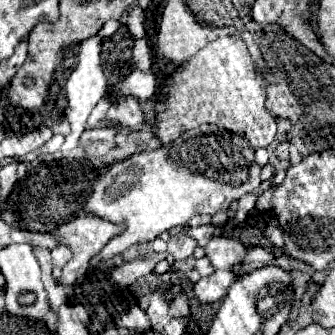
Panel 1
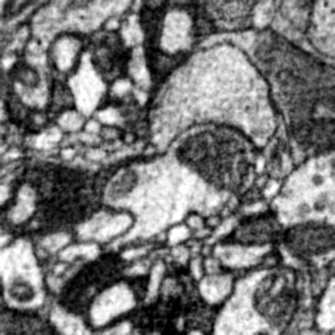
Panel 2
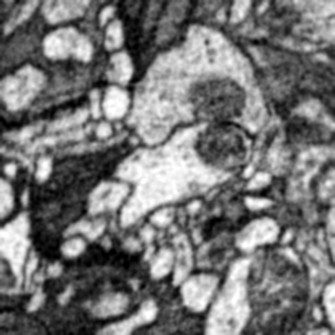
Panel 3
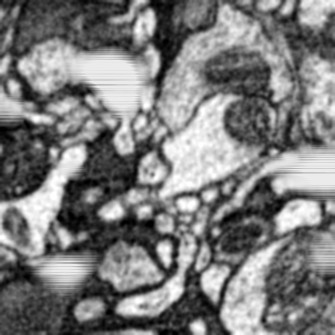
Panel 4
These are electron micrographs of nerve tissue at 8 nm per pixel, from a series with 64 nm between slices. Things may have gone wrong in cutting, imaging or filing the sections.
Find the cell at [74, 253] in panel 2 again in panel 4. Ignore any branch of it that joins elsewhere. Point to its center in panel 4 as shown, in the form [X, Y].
[113, 211]

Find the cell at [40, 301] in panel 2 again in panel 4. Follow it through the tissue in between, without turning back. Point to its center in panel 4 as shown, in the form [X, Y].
[19, 224]

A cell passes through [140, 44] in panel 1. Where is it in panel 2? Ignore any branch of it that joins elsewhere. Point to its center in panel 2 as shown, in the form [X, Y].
[137, 68]

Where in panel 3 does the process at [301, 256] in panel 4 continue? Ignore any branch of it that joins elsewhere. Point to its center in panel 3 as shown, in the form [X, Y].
[263, 296]

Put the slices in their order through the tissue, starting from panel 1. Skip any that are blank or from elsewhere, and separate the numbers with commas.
1, 2, 3, 4

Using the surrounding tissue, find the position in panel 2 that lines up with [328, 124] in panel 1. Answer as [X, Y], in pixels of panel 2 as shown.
[325, 123]

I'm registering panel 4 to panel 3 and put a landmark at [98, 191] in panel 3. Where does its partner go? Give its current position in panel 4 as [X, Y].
[134, 172]

